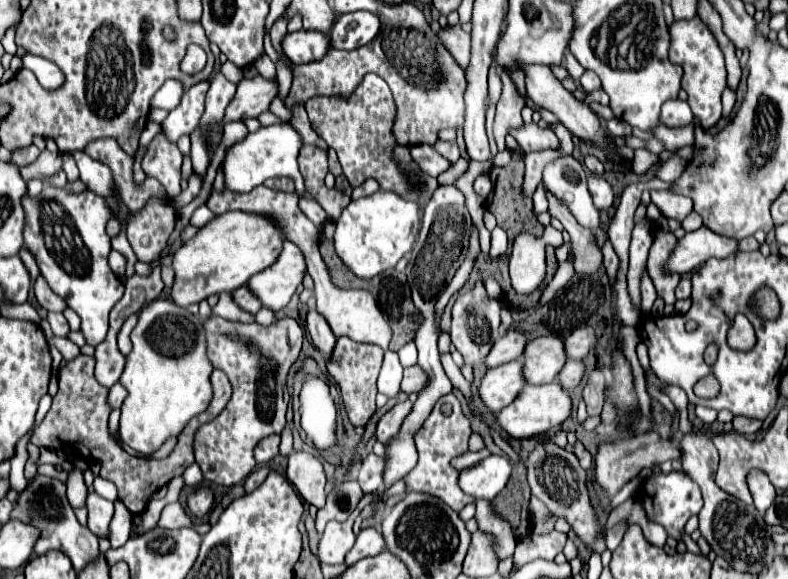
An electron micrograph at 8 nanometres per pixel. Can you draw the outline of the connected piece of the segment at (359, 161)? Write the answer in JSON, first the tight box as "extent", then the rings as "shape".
{"extent":[306,74,412,198],"shape":[[[368,74],[366,80],[358,86],[356,94],[348,100],[328,98],[328,96],[314,96],[306,102],[306,110],[312,122],[312,128],[318,132],[320,138],[326,140],[330,148],[336,150],[338,160],[342,164],[342,172],[348,178],[350,186],[360,186],[364,180],[374,178],[382,190],[398,192],[404,198],[412,196],[412,186],[408,182],[408,176],[398,168],[398,164],[392,158],[392,148],[396,146],[396,140],[390,132],[396,108],[392,100],[392,92],[388,84],[376,76]]]}

